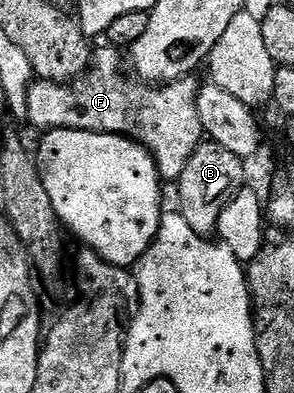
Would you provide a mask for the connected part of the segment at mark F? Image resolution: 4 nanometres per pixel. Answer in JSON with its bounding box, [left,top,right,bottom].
[26,47,204,182]

